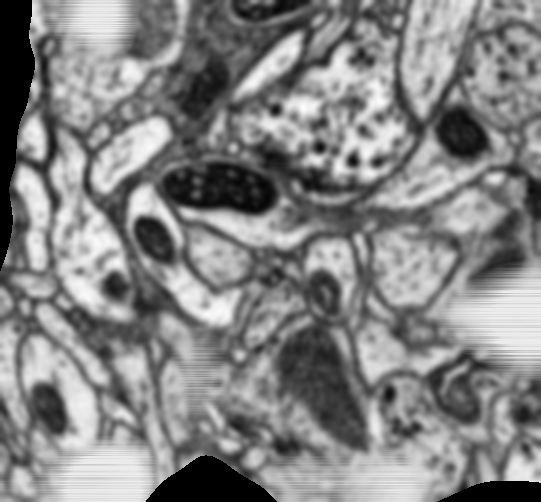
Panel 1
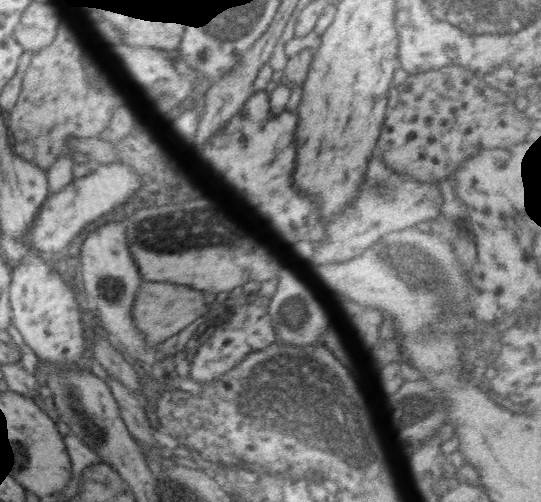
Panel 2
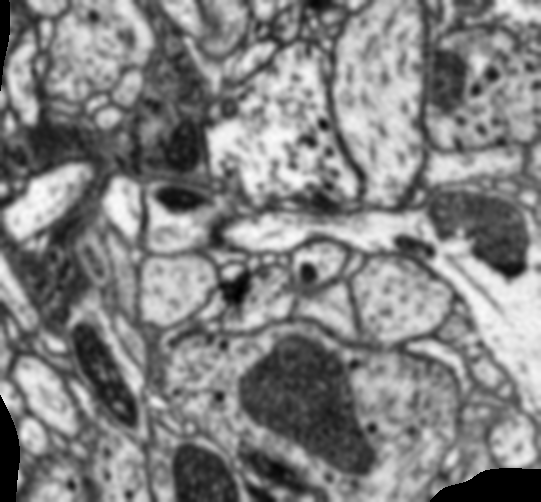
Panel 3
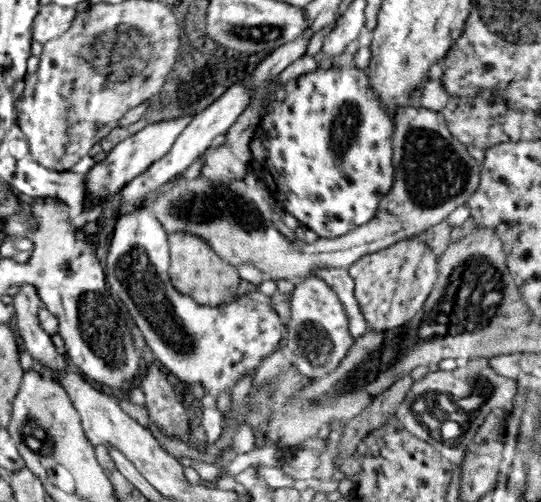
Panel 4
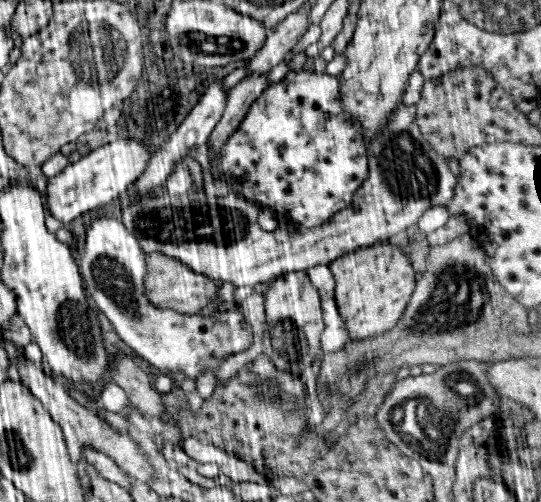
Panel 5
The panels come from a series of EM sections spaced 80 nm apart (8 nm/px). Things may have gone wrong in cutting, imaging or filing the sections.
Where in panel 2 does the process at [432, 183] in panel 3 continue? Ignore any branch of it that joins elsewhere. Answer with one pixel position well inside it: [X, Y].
[383, 204]

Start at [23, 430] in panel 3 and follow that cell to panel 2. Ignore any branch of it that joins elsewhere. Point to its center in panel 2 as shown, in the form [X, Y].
[7, 491]

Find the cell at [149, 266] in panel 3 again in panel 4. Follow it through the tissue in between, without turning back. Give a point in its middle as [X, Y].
[192, 266]

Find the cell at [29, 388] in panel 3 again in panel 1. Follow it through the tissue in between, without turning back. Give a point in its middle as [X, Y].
[66, 409]

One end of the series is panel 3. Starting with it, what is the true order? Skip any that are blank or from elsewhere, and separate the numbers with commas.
3, 2, 1, 5, 4

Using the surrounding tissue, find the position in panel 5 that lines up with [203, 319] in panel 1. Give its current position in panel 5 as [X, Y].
[144, 350]

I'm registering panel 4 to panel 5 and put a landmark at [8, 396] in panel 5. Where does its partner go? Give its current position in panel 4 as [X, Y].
[26, 380]

